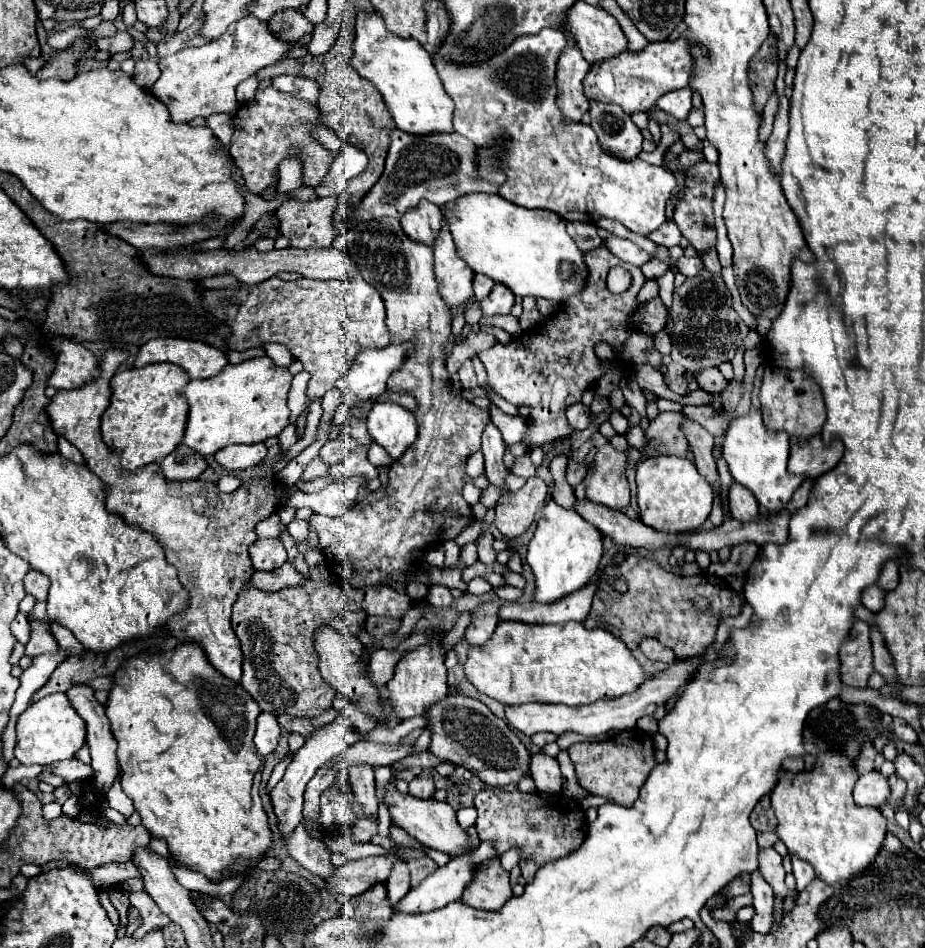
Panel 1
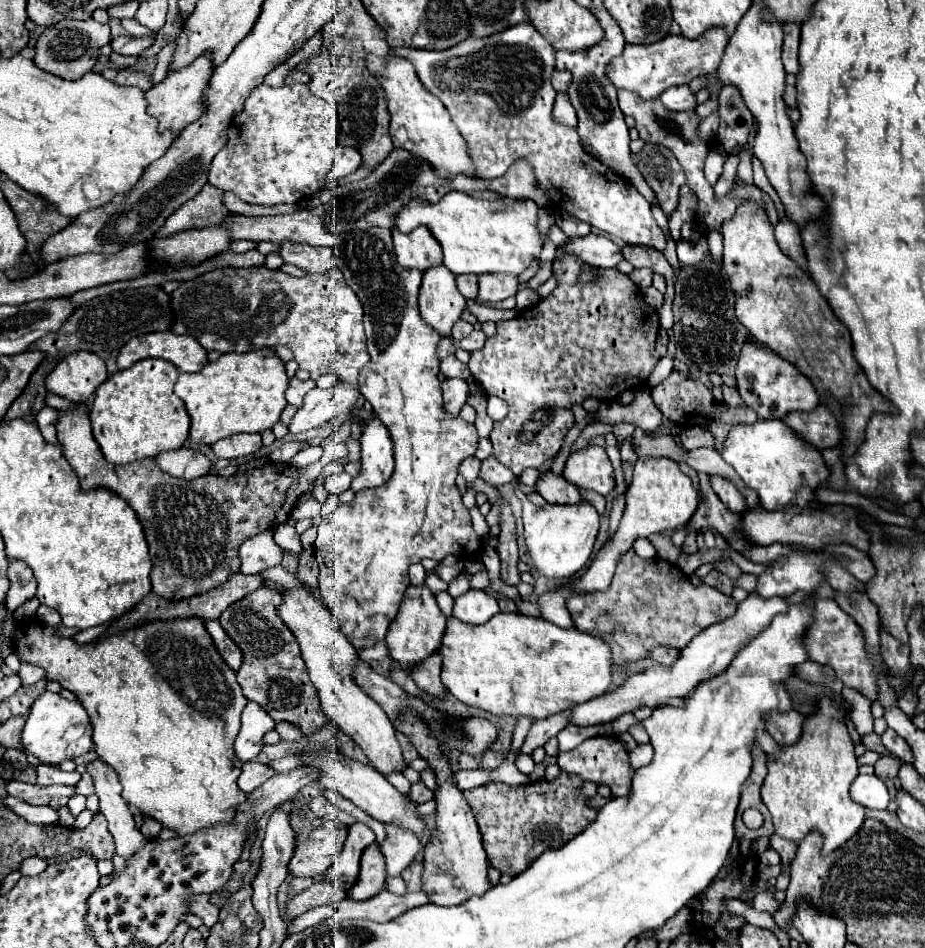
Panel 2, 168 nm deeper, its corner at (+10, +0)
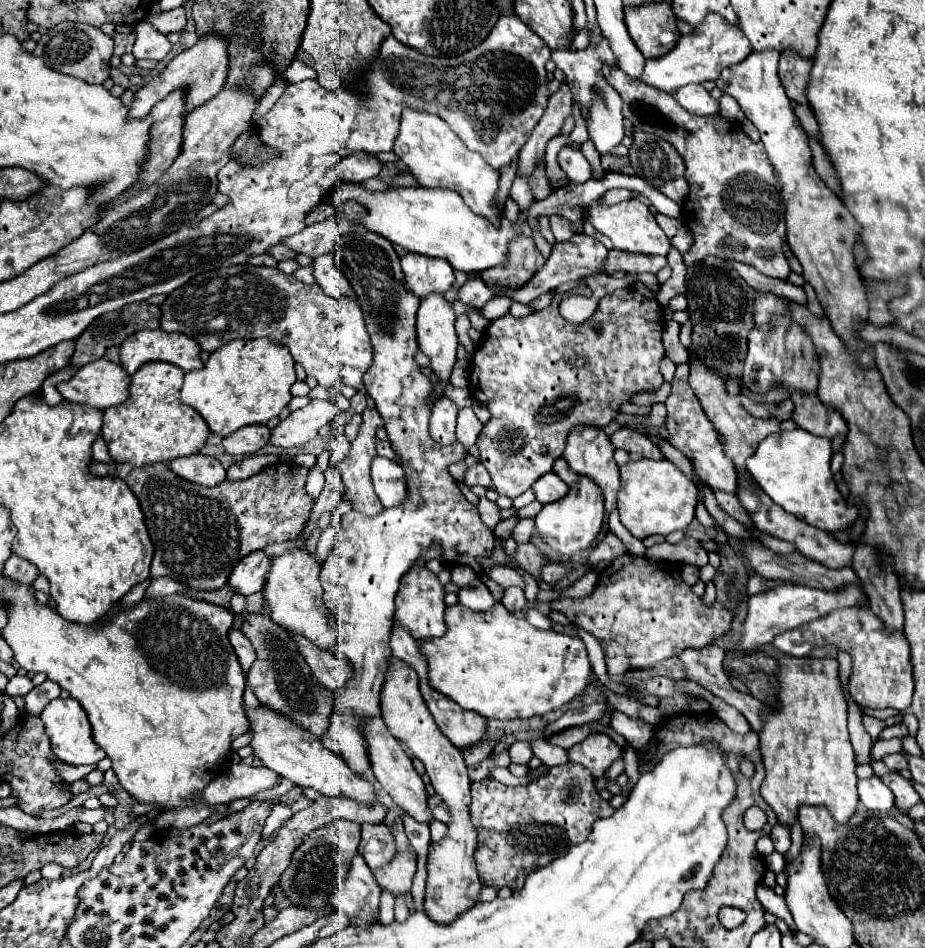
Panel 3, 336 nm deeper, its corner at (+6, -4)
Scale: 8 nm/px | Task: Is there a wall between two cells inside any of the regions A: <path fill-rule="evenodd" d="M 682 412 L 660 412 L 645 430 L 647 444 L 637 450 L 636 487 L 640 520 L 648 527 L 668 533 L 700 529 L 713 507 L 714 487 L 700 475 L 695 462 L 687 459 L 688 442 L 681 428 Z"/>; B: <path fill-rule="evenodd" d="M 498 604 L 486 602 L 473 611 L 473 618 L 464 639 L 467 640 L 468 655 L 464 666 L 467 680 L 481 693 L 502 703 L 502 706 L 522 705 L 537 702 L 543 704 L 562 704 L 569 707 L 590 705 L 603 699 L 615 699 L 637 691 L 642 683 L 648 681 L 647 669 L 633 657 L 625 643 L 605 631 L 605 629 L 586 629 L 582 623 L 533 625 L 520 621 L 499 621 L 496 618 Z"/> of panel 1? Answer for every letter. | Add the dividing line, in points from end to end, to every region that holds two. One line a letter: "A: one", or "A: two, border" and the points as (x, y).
A: two, border (685, 458), (677, 455), (661, 454), (659, 456), (645, 457), (638, 461)
B: two, border (500, 621), (483, 644), (480, 646), (470, 646)

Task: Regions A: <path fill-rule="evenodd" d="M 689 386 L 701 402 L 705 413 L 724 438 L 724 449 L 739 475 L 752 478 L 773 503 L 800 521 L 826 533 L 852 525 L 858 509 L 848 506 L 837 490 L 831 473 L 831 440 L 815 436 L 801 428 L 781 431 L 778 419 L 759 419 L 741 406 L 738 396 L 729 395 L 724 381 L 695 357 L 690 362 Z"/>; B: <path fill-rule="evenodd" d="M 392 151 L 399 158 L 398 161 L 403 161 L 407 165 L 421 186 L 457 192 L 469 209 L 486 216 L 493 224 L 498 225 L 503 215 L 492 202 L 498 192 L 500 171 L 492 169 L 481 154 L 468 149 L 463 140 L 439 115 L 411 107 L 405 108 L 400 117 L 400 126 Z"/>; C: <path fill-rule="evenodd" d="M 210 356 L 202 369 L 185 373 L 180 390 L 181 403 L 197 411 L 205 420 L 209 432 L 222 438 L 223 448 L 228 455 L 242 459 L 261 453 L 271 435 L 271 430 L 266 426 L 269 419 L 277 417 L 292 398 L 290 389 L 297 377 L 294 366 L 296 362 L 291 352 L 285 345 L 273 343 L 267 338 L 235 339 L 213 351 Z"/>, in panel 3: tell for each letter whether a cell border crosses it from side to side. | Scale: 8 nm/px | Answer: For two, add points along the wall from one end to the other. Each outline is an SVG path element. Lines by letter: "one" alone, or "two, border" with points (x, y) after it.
A: two, border (782, 431), (770, 432), (744, 461), (745, 472), (748, 476)
B: one
C: two, border (265, 426), (242, 426), (234, 433), (222, 438)

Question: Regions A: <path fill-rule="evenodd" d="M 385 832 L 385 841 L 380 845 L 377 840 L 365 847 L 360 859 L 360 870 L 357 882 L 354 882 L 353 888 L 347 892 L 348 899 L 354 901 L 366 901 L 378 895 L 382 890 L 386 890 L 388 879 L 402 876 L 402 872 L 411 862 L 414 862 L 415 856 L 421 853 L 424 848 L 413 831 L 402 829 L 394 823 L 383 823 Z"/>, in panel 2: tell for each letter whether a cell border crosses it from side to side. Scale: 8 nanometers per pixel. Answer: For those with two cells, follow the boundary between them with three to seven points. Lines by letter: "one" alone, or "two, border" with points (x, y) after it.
A: two, border (382, 845), (381, 852), (385, 859), (383, 889)

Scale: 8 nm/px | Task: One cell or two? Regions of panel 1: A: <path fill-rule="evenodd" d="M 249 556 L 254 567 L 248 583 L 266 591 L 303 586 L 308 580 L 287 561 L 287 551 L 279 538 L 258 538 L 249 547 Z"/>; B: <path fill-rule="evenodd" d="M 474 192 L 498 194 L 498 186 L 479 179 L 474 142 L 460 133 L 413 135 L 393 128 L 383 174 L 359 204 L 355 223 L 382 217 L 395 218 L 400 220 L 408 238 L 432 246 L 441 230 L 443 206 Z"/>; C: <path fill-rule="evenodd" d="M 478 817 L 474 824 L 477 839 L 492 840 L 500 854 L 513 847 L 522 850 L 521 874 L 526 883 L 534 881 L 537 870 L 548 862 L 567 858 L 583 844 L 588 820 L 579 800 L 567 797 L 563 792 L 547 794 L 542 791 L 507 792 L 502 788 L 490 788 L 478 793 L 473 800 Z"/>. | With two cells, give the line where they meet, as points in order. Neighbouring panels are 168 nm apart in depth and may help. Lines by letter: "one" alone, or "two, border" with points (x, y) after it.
A: two, border (286, 560), (274, 569), (254, 570)
B: two, border (441, 208), (437, 204), (423, 198), (415, 206), (410, 207), (400, 217), (400, 220)
C: one

